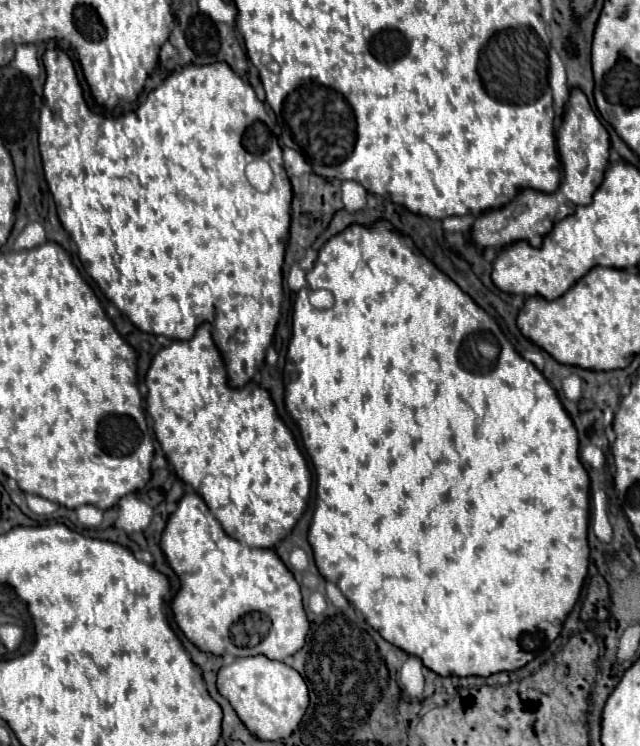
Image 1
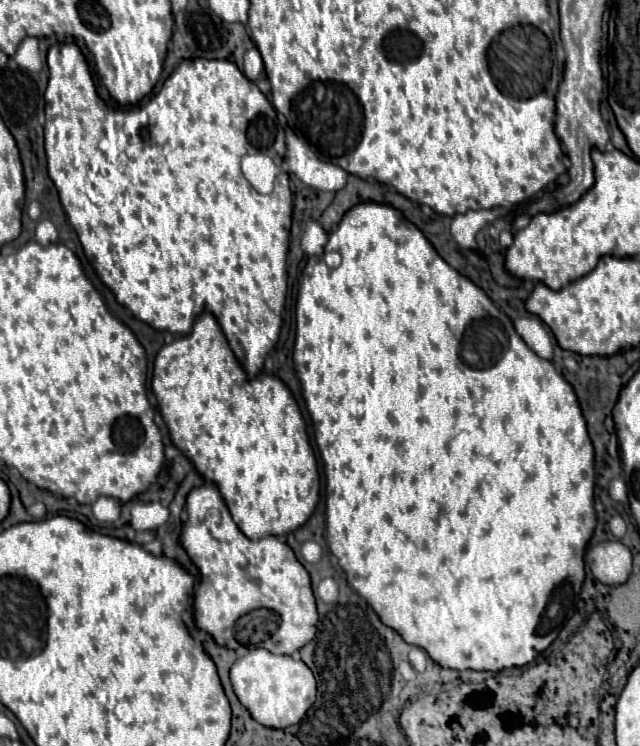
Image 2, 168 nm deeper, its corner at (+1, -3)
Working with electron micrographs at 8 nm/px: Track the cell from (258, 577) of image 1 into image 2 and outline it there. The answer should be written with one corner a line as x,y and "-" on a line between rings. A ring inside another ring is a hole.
202,484
194,488
188,494
186,510
188,522
184,524
180,540
202,574
202,580
196,586
194,594
194,620
198,628
212,634
218,644
226,644
240,654
244,654
246,648
268,648
274,654
294,654
296,650
306,646
316,634
318,610
310,574
300,564
292,548
278,536
264,536
260,540
246,538
234,524
216,484

